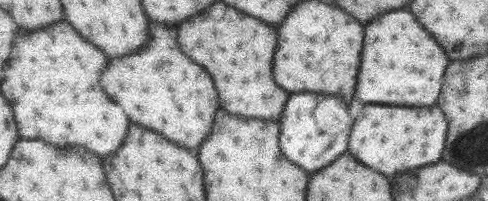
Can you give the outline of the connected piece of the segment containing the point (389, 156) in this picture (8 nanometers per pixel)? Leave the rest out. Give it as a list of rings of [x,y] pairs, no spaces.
[[[365,106],[357,116],[357,126],[349,137],[349,154],[361,158],[365,166],[393,176],[409,168],[435,164],[441,160],[447,134],[447,118],[437,106],[403,108],[402,106]]]

